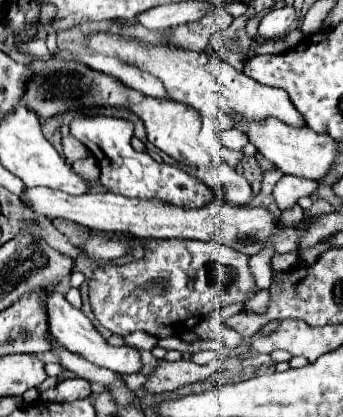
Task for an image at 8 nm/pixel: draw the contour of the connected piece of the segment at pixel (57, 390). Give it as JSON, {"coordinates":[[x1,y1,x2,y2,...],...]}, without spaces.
{"coordinates":[[65,379,57,383,53,389,41,393,43,401,77,401,91,393,91,385,87,379]]}

